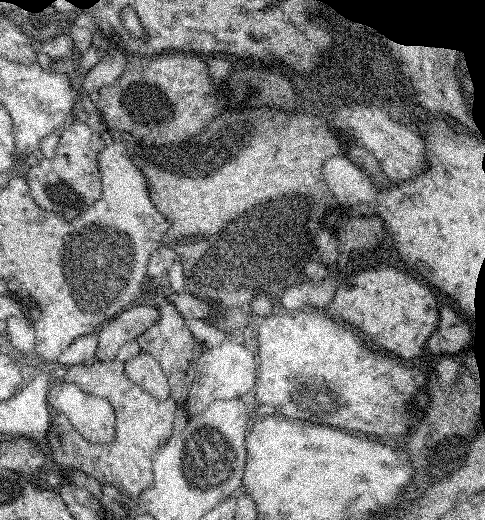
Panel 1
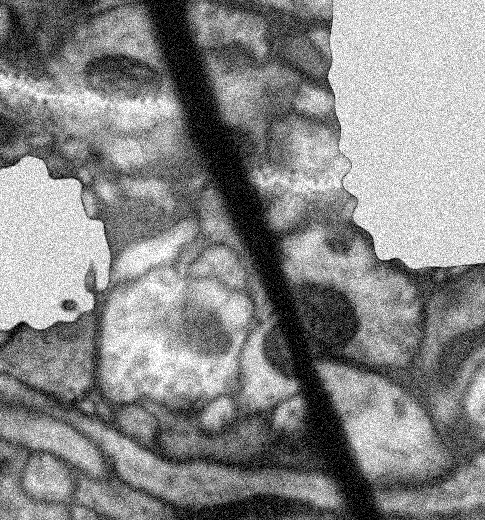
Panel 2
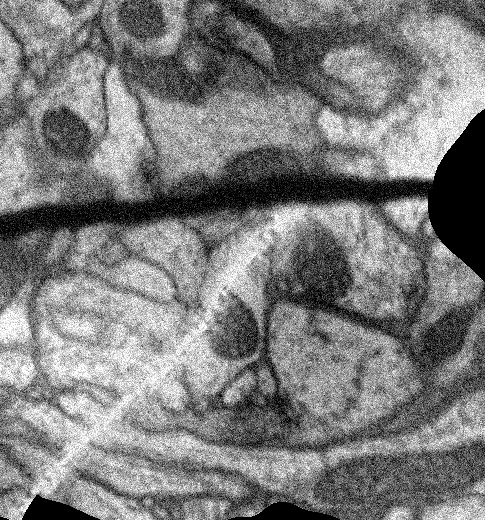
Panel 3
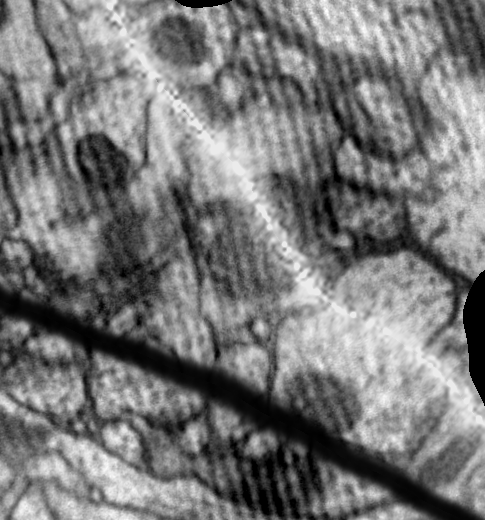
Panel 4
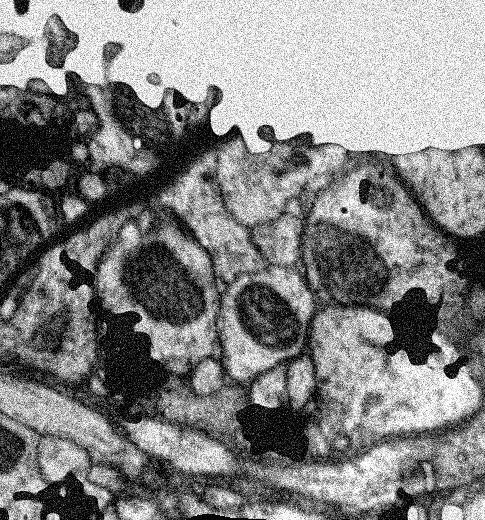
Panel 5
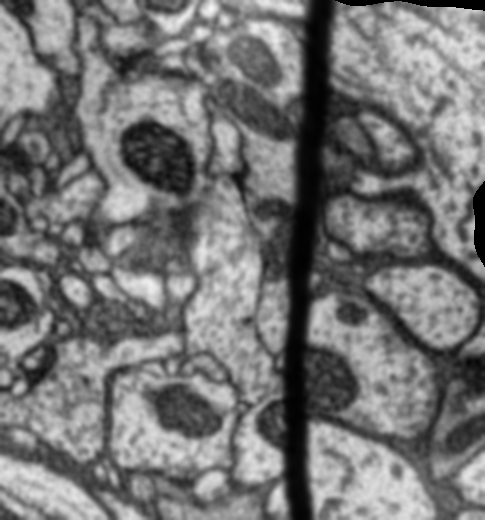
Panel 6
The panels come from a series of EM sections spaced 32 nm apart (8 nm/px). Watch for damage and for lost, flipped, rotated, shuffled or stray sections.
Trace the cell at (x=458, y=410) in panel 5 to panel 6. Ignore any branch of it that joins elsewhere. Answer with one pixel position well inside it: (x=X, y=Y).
(x=338, y=482)

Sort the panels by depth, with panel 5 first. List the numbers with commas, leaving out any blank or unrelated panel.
5, 6, 2, 4, 3, 1

